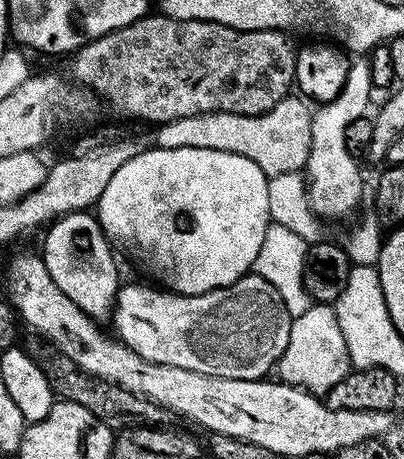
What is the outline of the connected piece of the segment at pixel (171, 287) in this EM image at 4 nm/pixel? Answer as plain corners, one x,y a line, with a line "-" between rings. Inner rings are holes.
150,148
130,158
130,162
126,162
126,166
110,178
106,190
102,190
98,219
109,241
117,249
125,248
153,276
153,281
161,280
156,282
167,291
177,292
180,296
206,294
215,288
233,284
240,276
249,275
270,223
268,181
269,177
250,158
236,153
210,149

